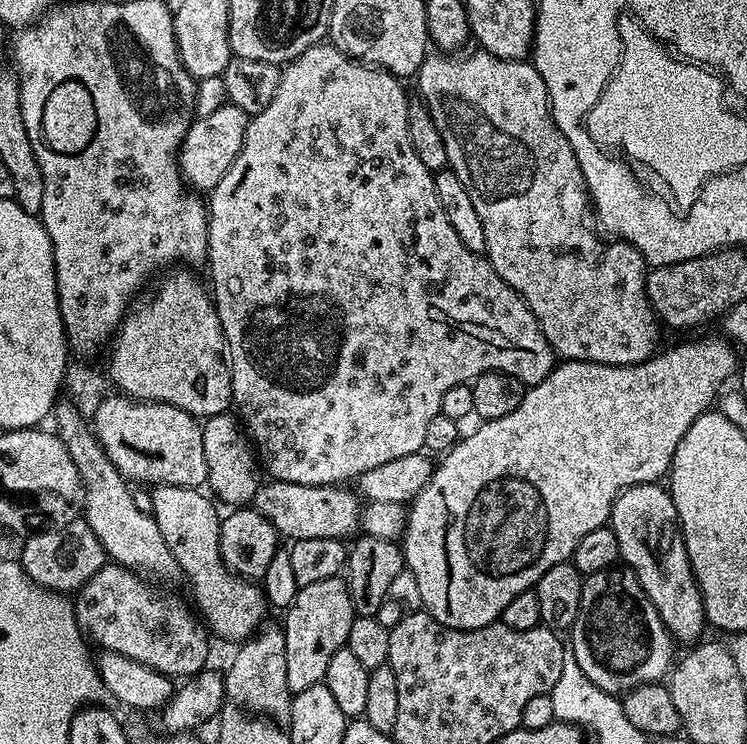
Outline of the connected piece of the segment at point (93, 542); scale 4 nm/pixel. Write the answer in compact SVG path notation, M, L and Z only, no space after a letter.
M83 518L74 519L57 528L33 532L25 540L28 541L18 555L19 564L39 588L49 588L52 592L75 593L106 563L102 542L98 542L94 530L90 530L88 521Z

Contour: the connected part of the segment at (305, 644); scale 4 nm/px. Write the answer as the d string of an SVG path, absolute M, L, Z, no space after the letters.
M335 576L325 578L322 582L310 582L310 586L300 586L294 602L283 613L282 627L286 646L286 682L292 694L306 690L306 686L314 686L323 681L326 666L330 666L330 658L338 654L340 648L348 643L350 626L356 619L356 611L352 608L352 599L348 593L347 579Z

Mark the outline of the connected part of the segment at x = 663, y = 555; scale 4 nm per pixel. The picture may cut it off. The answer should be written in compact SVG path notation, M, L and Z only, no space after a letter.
M657 482L654 484L639 484L638 486L630 486L624 492L618 494L618 498L614 502L612 507L612 515L610 517L610 526L614 530L614 538L618 538L618 550L620 551L620 560L623 561L633 574L637 576L638 582L641 583L642 590L646 592L646 597L650 598L650 602L654 604L655 610L661 616L661 620L664 623L666 631L669 632L672 639L676 642L681 640L692 640L688 642L696 642L701 639L700 631L706 628L706 621L704 618L704 603L702 602L702 596L700 594L700 588L696 585L696 579L692 573L692 567L690 566L690 558L686 554L686 546L684 545L684 539L680 533L680 519L676 513L676 507L672 501L672 493L667 487L663 488L663 483Z

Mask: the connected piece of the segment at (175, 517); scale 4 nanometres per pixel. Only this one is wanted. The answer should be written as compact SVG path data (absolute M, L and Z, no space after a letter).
M157 484L151 489L153 498L152 517L158 522L158 530L162 530L162 538L166 538L166 546L170 546L170 554L174 554L177 569L188 579L192 592L196 595L195 607L200 607L202 620L213 633L217 632L224 640L247 640L258 628L265 623L264 608L266 601L259 583L245 580L231 572L220 556L220 522L221 517L216 516L217 505L201 489Z

